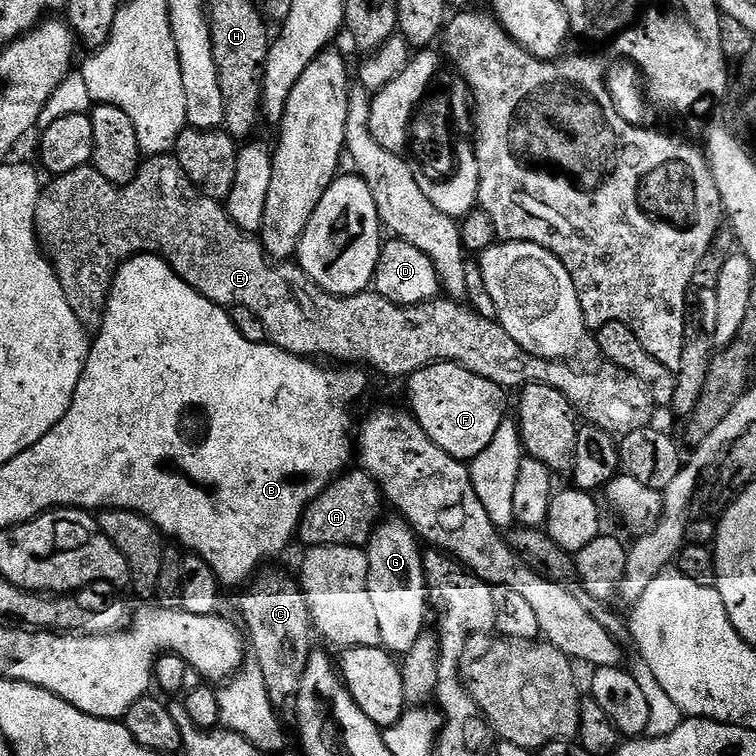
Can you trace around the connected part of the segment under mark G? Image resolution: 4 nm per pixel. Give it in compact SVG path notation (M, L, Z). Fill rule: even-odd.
M395 519L377 524L366 545L368 589L381 645L387 652L403 654L426 630L424 615L430 612L430 589L424 577L421 541L403 519Z

